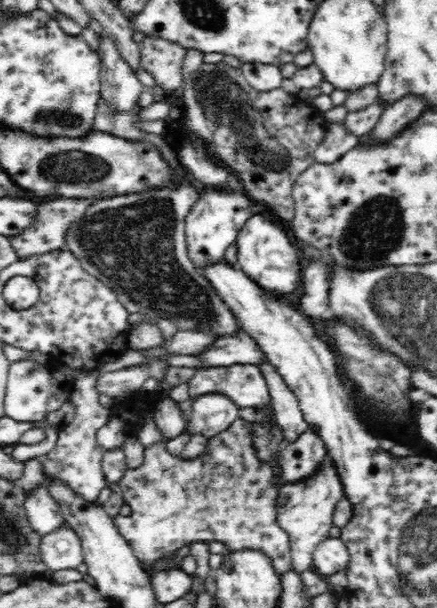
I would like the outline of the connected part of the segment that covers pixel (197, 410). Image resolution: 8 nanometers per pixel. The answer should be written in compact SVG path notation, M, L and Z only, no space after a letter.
M223 394L199 396L194 400L190 419L184 431L190 436L197 433L205 438L211 438L231 426L237 418L239 409L231 398Z

